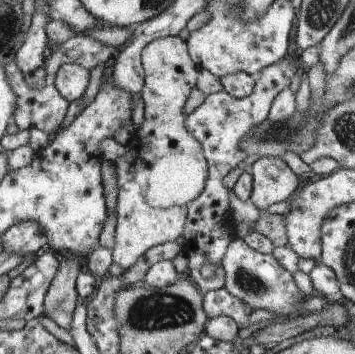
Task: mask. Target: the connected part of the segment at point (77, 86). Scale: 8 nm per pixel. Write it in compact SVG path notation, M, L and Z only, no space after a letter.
M76 63L64 64L54 79L54 86L69 102L77 101L90 87L91 72Z

